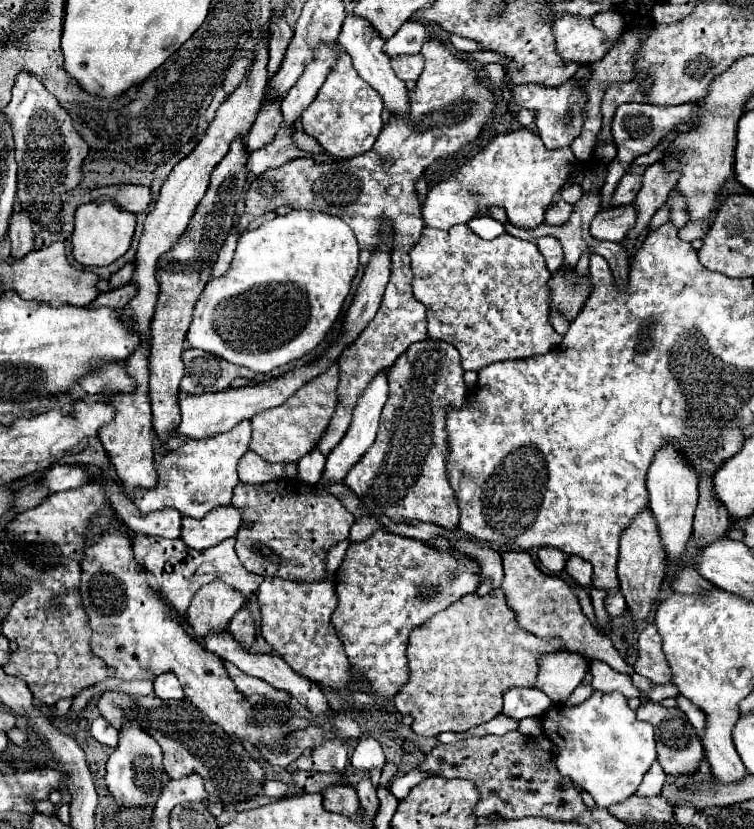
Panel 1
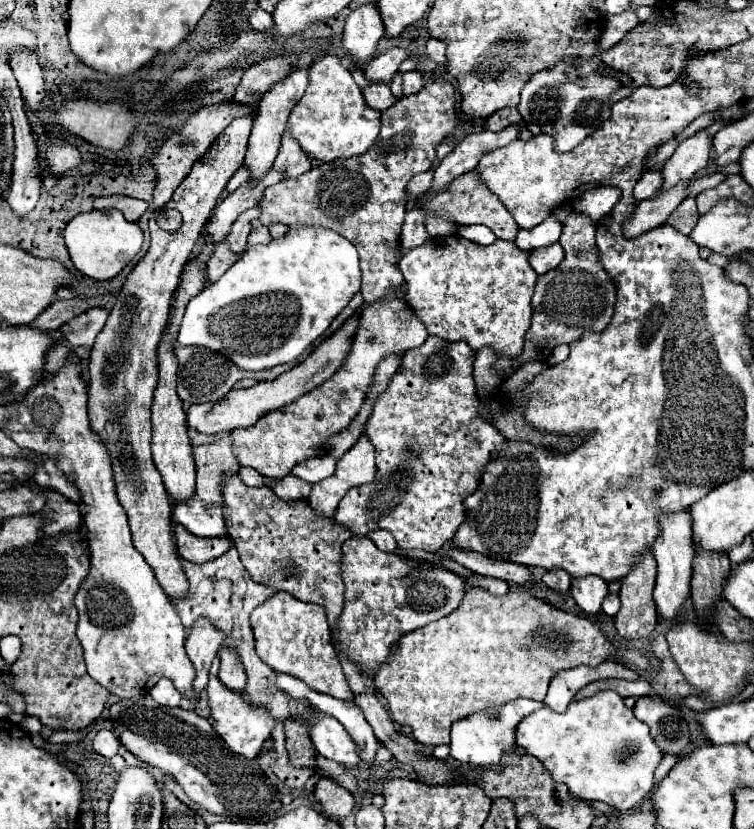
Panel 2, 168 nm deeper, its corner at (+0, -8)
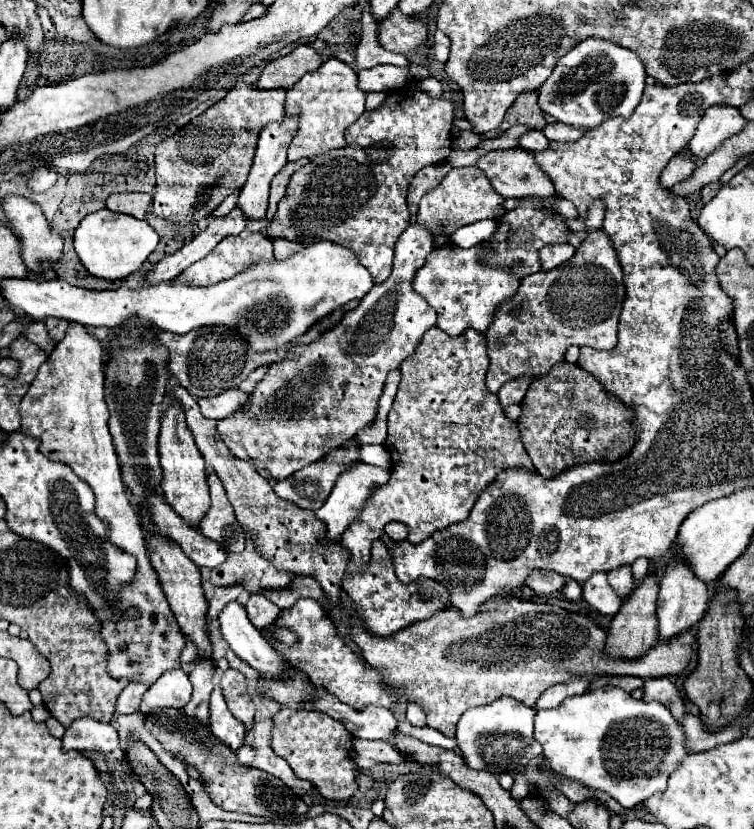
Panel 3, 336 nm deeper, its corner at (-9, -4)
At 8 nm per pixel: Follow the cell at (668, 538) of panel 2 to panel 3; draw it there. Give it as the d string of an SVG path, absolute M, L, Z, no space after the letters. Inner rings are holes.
M671 561L671 565L665 567L659 587L661 589L659 589L659 599L657 599L657 619L659 619L659 639L661 641L671 641L679 633L687 631L689 627L695 627L711 607L707 585L699 581L697 577L693 577L691 569L683 565L683 561Z

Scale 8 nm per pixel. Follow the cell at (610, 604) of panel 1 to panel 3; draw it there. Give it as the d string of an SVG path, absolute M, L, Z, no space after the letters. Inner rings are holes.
M621 565L619 569L613 569L611 573L607 573L609 585L619 593L619 595L627 595L633 589L633 575L631 575L631 565Z

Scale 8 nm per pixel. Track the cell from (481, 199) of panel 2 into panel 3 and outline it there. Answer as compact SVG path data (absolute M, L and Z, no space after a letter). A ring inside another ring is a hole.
M459 167L451 169L445 179L431 191L427 191L419 201L417 223L429 229L431 235L449 237L459 227L481 221L481 219L499 219L505 215L503 211L503 197L491 189L491 183L477 167Z

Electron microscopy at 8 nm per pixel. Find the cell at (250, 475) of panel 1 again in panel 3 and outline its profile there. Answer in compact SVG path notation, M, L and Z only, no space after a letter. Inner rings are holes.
M355 439L347 441L343 447L327 453L327 455L325 455L321 461L317 461L315 465L309 465L307 469L301 469L299 473L295 473L295 477L289 477L287 481L277 481L277 483L273 483L273 491L275 491L281 499L287 499L287 501L295 503L295 505L301 507L301 509L317 511L317 509L327 501L327 497L329 497L335 481L339 479L339 475L345 473L345 471L349 471L353 463L361 461L361 457L359 457L359 447L361 447L361 445L359 445Z

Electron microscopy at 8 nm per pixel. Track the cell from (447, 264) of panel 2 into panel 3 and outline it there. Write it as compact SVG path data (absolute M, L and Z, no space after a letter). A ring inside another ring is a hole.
M457 245L435 247L413 279L413 289L437 311L437 327L449 335L463 333L469 327L485 333L495 309L519 289L519 281L515 281L511 273L487 269L487 265L479 263L477 255L479 245L471 249L459 249Z

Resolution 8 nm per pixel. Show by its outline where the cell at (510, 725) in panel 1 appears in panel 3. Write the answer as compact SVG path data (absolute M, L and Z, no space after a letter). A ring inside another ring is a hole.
M619 687L589 691L577 697L569 697L555 709L537 711L535 739L541 743L543 755L559 777L575 779L591 789L605 791L613 799L617 799L625 809L633 809L641 801L649 799L653 793L667 789L667 777L679 767L679 763L687 755L683 725L675 721L671 711L657 701L635 701Z

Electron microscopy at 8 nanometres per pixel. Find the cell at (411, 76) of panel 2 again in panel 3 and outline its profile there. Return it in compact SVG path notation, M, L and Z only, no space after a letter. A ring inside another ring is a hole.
M427 77L427 79L419 81L419 85L421 85L421 89L423 89L425 93L429 93L431 97L441 97L441 95L443 95L443 87L441 87L441 83L439 83L435 77Z

